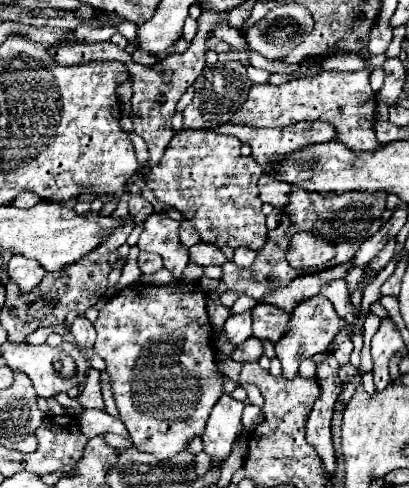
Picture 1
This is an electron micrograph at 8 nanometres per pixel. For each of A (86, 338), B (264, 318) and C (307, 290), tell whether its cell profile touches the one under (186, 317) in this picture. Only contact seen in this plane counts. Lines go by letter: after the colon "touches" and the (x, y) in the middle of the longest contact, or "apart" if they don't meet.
A: touches (96, 335)
B: apart
C: apart

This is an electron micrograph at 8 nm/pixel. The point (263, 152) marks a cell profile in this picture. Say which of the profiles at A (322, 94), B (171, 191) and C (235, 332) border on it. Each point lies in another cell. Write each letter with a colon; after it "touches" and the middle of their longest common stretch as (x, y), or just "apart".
A: touches (288, 125)
B: touches (227, 135)
C: apart

